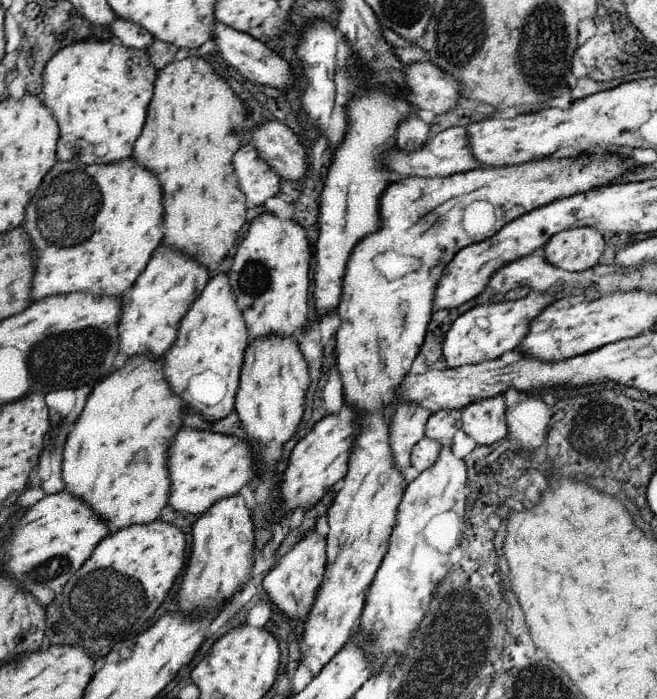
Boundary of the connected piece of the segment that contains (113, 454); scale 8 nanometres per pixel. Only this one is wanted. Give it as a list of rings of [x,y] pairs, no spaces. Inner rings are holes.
[[[127,358],[121,368],[93,386],[65,438],[61,456],[65,490],[83,500],[113,532],[159,520],[171,492],[171,476],[165,470],[167,448],[179,428],[181,400],[163,380],[161,360]]]

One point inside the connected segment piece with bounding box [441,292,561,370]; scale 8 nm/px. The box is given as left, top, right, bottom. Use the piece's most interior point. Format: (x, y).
(481, 335)

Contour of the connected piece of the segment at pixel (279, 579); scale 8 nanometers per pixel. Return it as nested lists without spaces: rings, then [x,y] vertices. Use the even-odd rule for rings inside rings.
[[[315,530],[303,536],[279,562],[277,566],[259,578],[259,588],[265,592],[271,604],[275,604],[287,618],[303,620],[313,610],[317,600],[317,592],[325,578],[325,564],[327,564],[327,542]]]

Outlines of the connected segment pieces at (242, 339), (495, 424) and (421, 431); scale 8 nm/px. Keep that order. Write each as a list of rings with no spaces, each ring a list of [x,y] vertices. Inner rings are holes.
[[[217,274],[189,306],[175,344],[163,356],[165,380],[169,380],[169,386],[187,408],[201,412],[201,416],[211,416],[213,422],[217,422],[233,410],[247,344],[247,324],[229,284],[229,276]],[[199,388],[203,388],[203,392],[199,392]]]
[[[495,396],[489,400],[473,402],[461,410],[461,430],[475,440],[475,444],[493,444],[505,438],[505,406],[503,398]]]
[[[405,400],[405,404],[397,402],[397,406],[393,406],[389,440],[395,464],[401,470],[401,474],[405,472],[405,468],[411,466],[413,446],[425,438],[425,422],[429,420],[429,416],[431,410],[421,408],[411,400]]]

